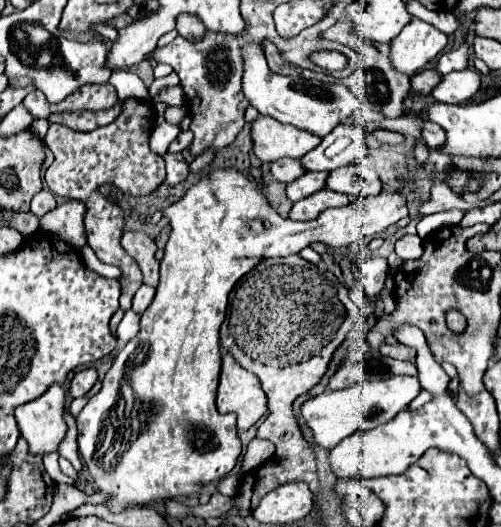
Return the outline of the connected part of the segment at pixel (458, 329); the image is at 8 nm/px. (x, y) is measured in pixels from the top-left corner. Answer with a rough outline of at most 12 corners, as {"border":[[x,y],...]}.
{"border":[[458,310],[446,314],[446,324],[454,334],[466,330],[466,318]]}

